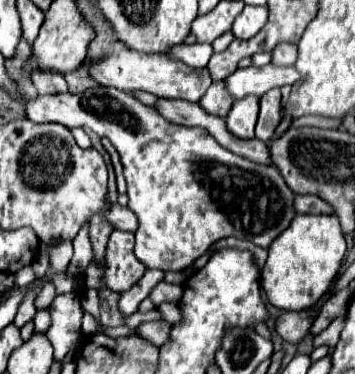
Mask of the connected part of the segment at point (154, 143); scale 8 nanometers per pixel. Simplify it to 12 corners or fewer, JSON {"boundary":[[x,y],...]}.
{"boundary":[[116,87],[46,95],[34,123],[120,153],[134,253],[182,271],[294,219],[276,167]]}

